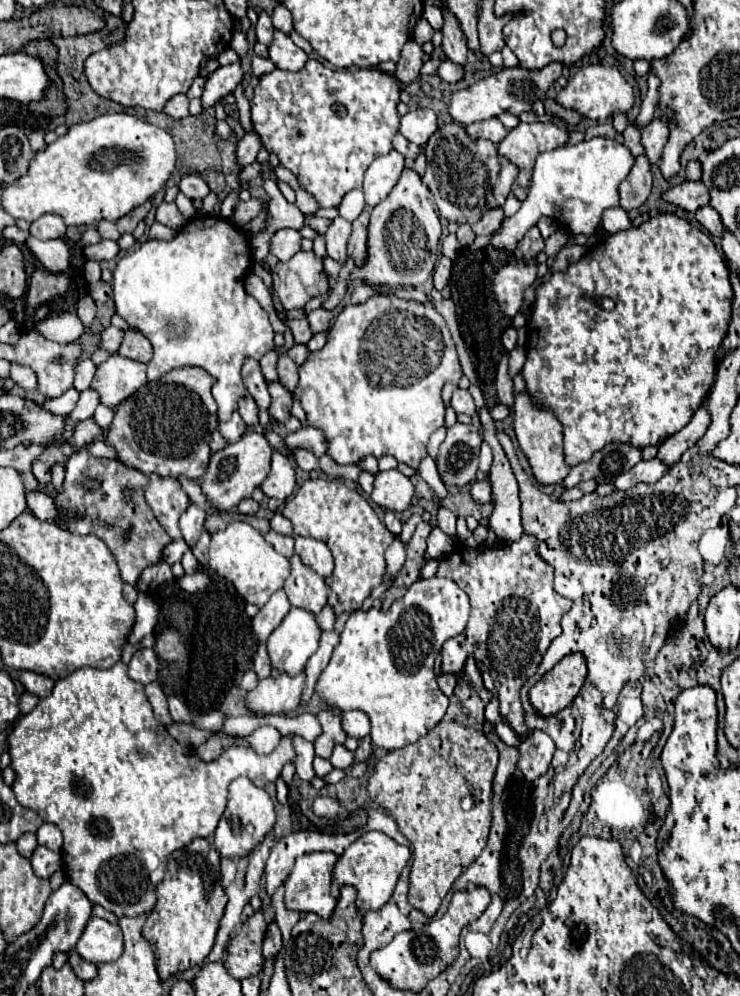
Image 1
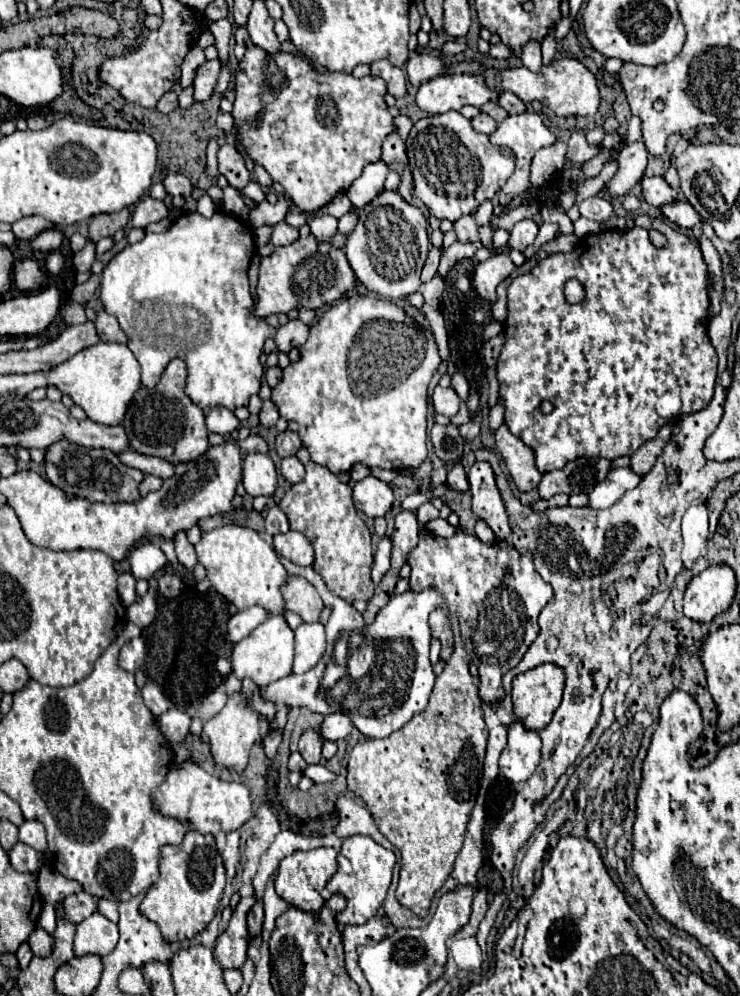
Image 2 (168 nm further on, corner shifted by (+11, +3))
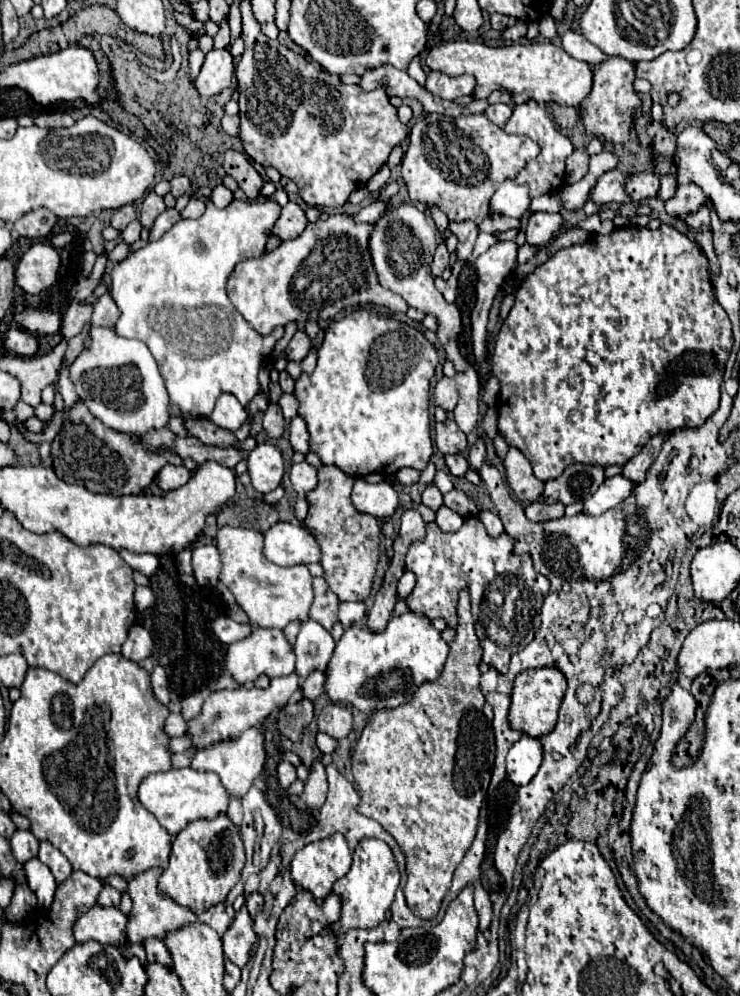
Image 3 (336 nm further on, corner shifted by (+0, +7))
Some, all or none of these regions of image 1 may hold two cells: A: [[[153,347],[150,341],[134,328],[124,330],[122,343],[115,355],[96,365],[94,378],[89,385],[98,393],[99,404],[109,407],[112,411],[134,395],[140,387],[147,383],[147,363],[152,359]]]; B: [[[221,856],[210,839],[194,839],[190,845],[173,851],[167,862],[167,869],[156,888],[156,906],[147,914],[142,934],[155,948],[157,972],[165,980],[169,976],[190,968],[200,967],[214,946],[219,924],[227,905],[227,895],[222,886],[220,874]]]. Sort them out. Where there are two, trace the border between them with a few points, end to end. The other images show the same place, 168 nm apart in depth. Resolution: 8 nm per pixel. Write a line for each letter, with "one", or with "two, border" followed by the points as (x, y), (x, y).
A: two, border (117, 353), (132, 358), (146, 364)
B: one

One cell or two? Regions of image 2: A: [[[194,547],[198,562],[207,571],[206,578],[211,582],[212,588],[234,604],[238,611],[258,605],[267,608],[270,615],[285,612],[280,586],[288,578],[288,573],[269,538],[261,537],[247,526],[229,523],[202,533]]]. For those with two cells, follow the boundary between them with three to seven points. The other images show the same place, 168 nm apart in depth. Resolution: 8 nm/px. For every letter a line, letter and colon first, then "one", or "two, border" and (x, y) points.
A: one

